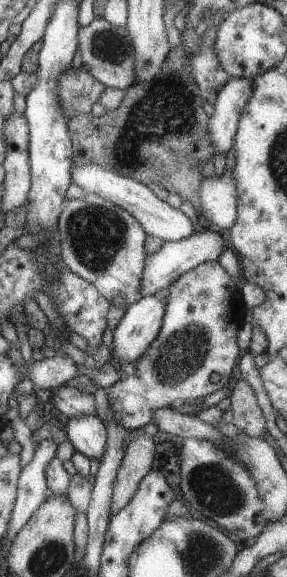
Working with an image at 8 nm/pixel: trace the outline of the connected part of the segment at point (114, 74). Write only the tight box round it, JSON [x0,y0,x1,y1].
[78,18,135,91]

